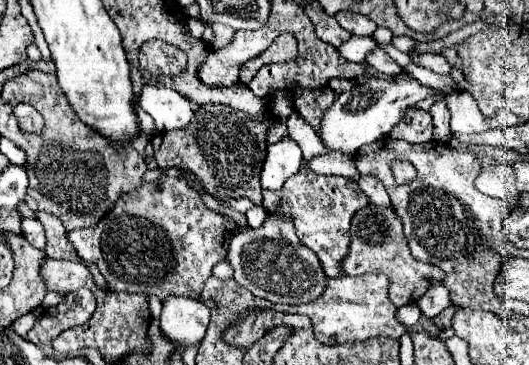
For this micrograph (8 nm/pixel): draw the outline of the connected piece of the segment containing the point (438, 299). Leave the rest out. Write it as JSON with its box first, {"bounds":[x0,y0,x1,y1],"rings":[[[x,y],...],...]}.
{"bounds":[417,284,451,320],"rings":[[[435,284],[435,286],[431,286],[421,298],[419,298],[419,302],[417,302],[417,306],[421,308],[421,312],[431,320],[433,318],[433,314],[439,314],[439,312],[443,312],[447,306],[451,304],[451,300],[449,300],[449,292],[447,292],[447,288],[443,286],[443,284]]]}

